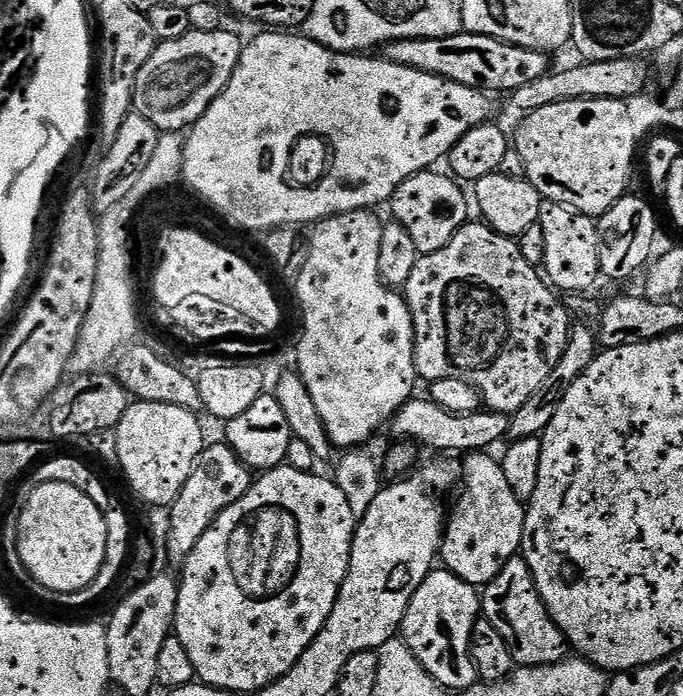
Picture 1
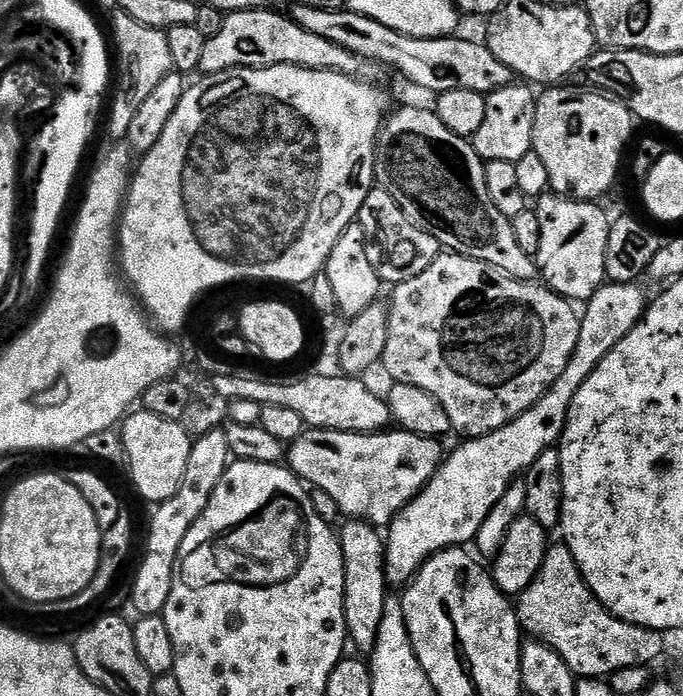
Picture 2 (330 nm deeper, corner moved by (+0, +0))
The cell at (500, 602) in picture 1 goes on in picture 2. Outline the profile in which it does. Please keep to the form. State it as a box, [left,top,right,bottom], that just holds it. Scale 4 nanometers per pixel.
[515,542,664,678]

